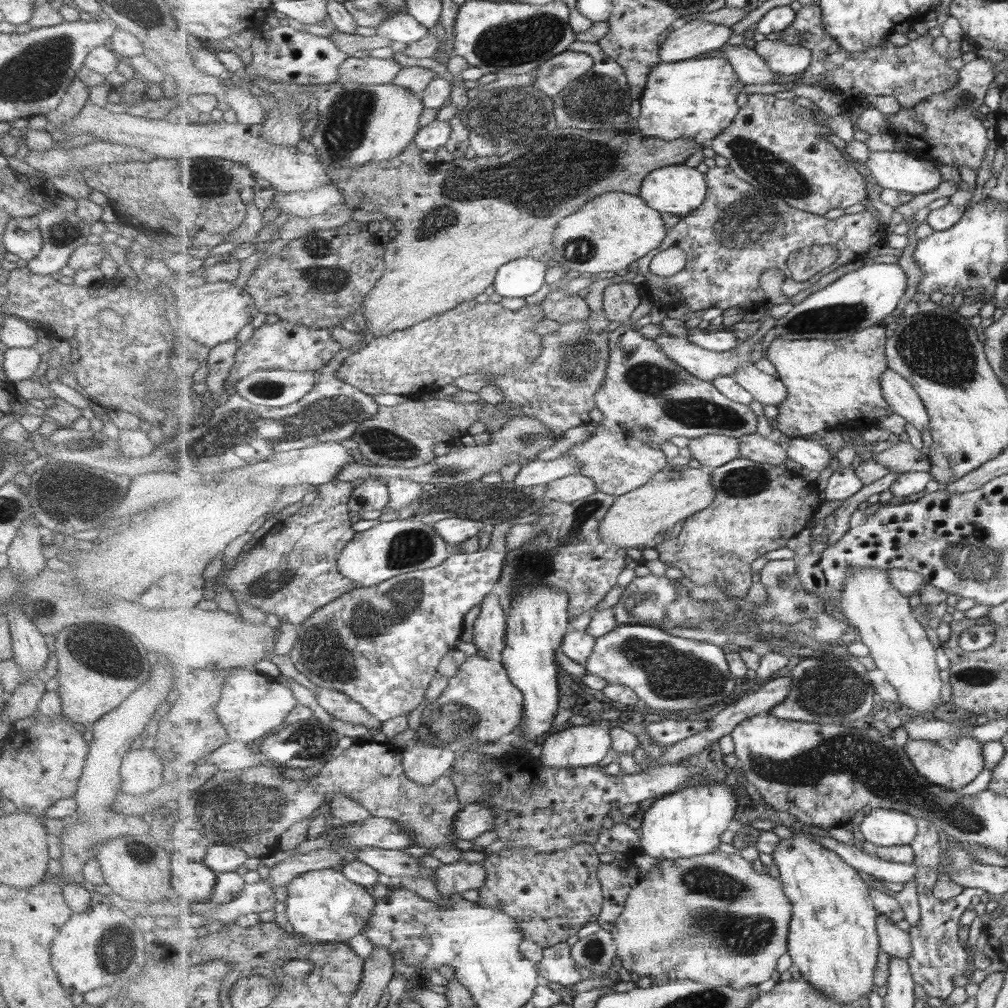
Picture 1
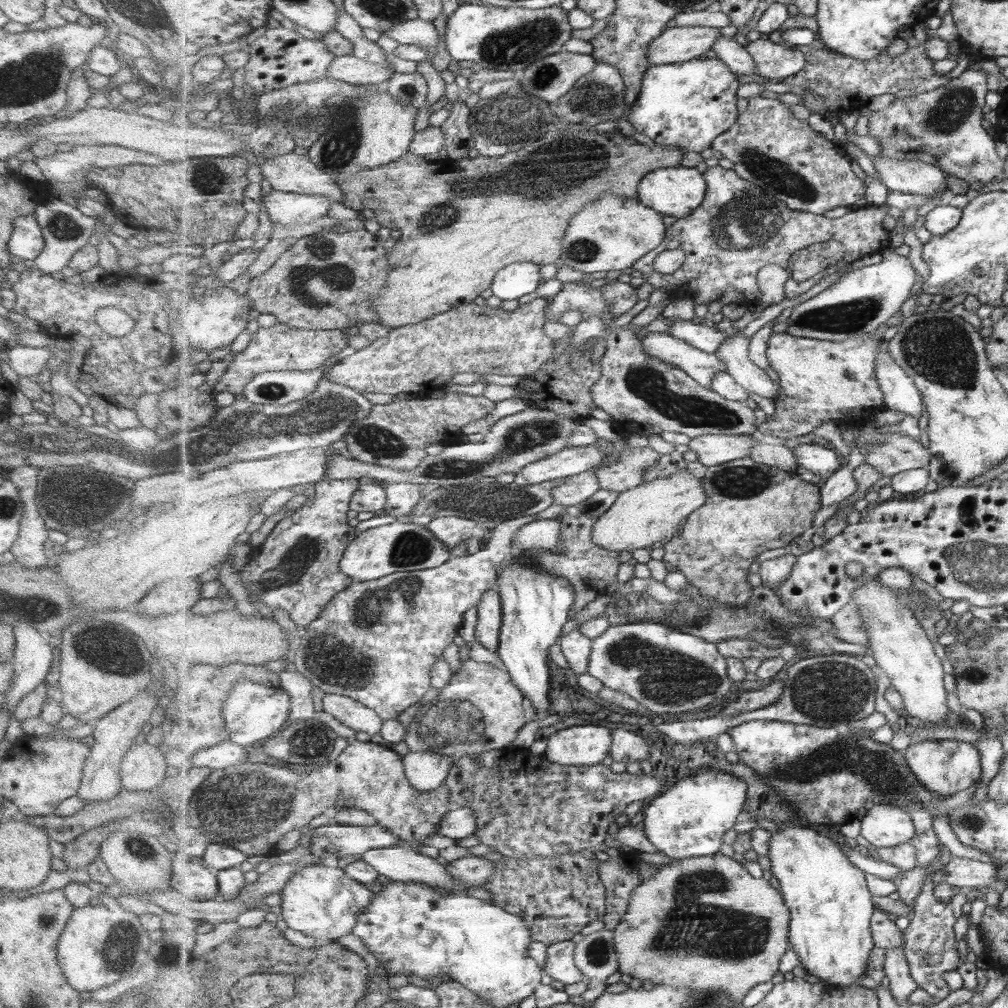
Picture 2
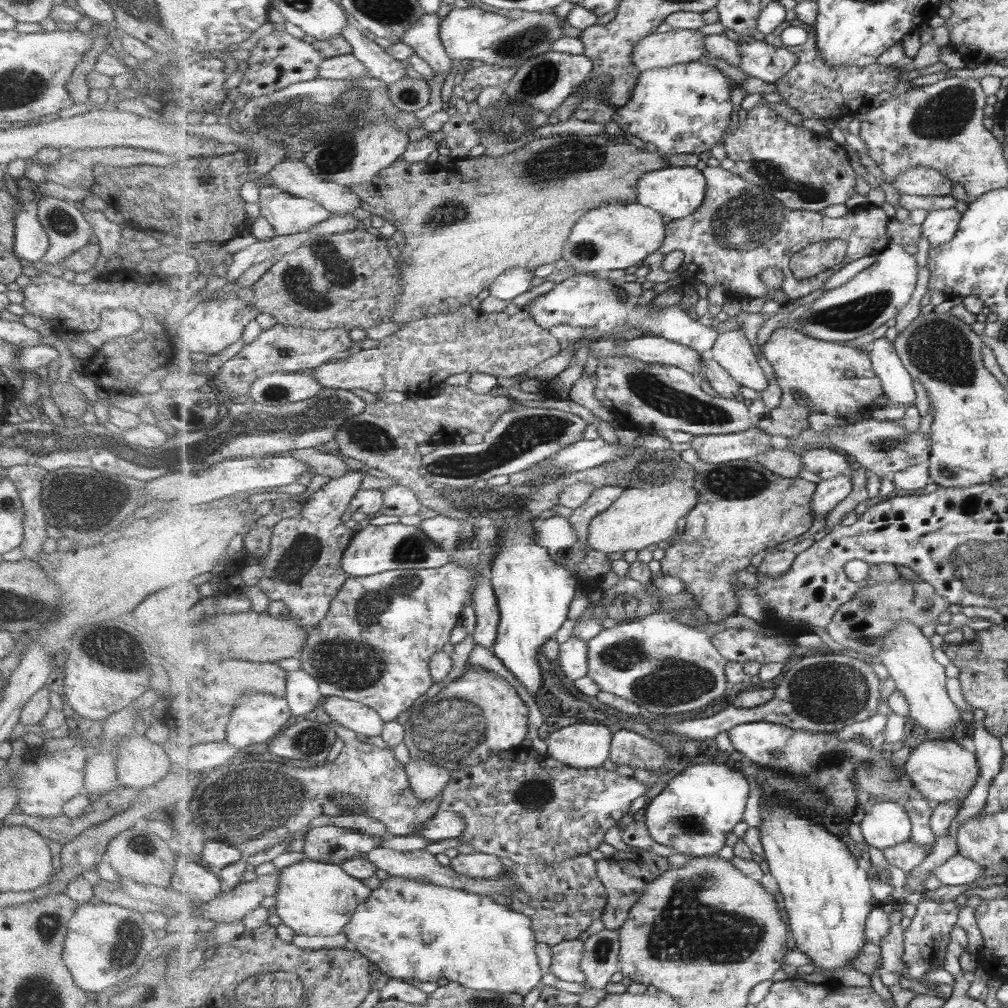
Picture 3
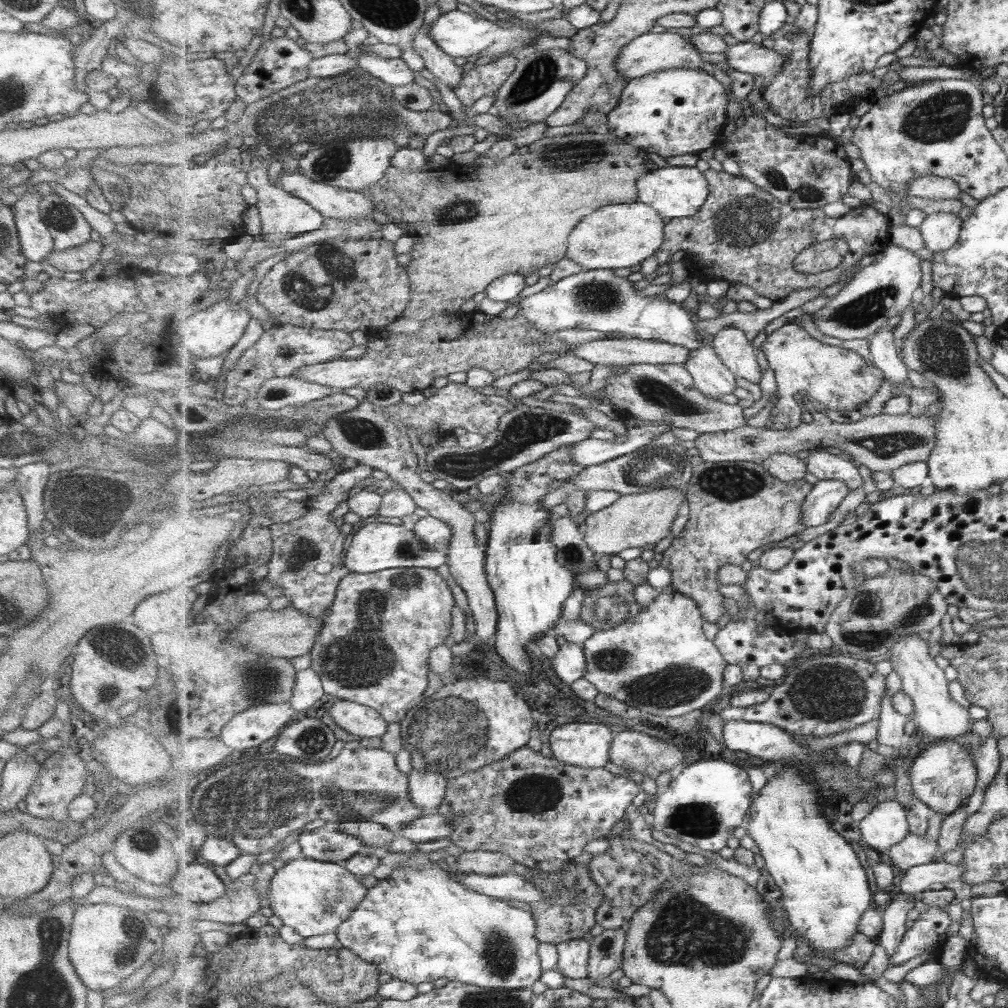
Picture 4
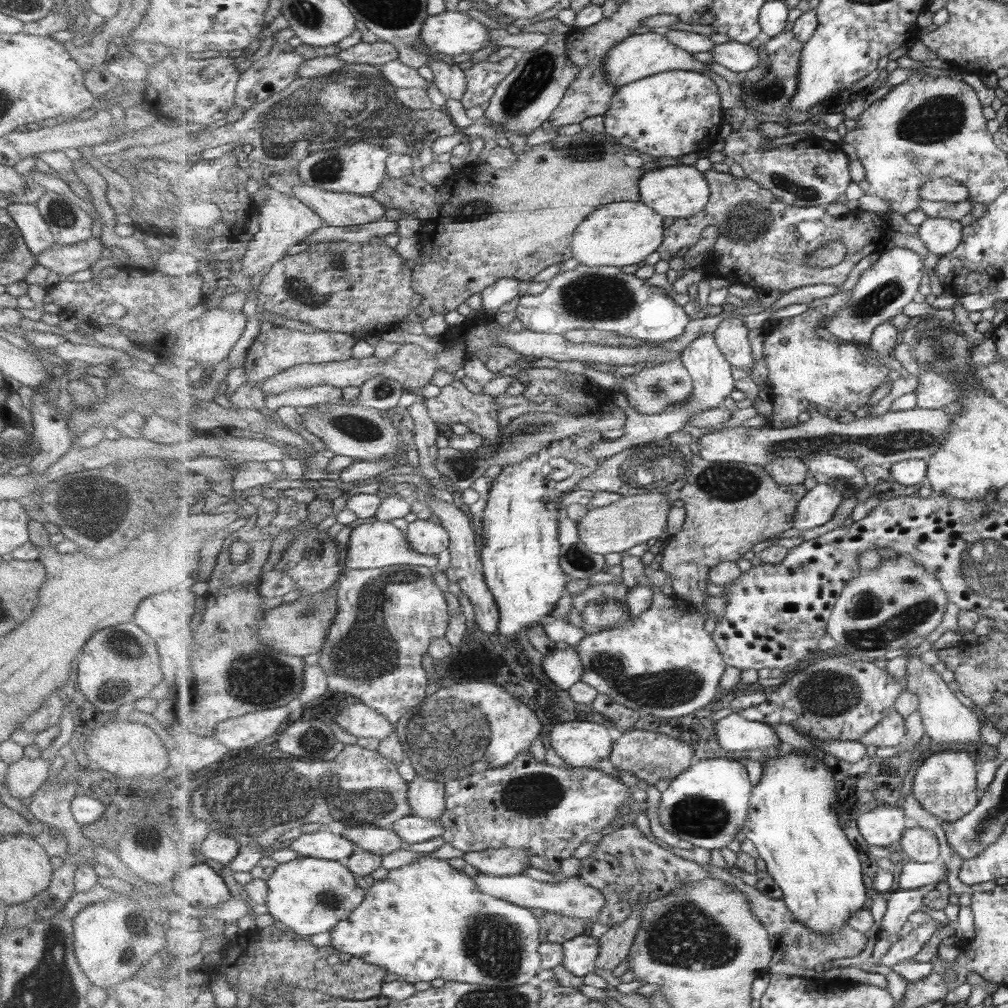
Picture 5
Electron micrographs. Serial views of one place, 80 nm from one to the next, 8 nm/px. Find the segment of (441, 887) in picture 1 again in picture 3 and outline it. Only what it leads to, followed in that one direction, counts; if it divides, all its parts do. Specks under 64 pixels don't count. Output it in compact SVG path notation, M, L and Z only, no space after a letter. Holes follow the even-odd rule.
M475 852L471 854L458 854L451 860L450 867L458 873L473 877L494 879L501 877L506 866L497 855Z

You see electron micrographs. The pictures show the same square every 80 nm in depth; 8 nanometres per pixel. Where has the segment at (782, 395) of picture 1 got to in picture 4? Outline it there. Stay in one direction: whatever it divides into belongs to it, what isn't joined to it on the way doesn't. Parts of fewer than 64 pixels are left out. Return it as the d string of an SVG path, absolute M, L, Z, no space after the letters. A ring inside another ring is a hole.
M727 327L713 336L712 345L718 357L741 378L759 384L761 368L757 349L751 345L751 339L740 328Z

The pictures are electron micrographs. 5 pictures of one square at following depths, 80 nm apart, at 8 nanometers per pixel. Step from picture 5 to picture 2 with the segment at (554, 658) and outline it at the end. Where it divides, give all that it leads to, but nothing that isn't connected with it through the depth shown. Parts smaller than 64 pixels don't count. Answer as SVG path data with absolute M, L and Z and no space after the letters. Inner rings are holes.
M578 628L561 636L559 643L569 661L570 669L576 676L588 672L593 642L594 640L585 636Z

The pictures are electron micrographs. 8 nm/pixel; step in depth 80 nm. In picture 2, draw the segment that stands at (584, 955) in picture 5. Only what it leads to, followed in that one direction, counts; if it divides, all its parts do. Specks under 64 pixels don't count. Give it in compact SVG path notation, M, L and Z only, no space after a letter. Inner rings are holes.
M564 940L548 947L548 961L545 973L563 985L575 984L588 979L577 966L575 949L578 943Z

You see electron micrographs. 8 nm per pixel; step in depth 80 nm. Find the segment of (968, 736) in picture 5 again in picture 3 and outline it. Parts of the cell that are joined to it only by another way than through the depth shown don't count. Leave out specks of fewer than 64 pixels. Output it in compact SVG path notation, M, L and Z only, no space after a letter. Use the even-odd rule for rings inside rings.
M898 620L881 640L883 651L877 659L883 664L896 683L896 690L901 691L909 701L910 719L924 728L927 733L948 734L961 720L961 710L949 698L947 692L947 674L933 656L933 646L929 638L921 632L916 624L908 620Z

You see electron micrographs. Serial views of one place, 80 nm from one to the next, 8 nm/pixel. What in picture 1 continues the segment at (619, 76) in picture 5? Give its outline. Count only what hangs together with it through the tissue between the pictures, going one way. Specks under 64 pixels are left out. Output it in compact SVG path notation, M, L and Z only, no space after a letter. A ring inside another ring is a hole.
M704 18L691 20L670 32L660 44L661 63L677 63L718 54L727 46L731 36L731 27L713 24Z

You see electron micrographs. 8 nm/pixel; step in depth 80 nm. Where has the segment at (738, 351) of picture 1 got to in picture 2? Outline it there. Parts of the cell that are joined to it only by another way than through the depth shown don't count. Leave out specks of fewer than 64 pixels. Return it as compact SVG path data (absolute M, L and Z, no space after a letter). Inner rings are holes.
M669 332L648 333L642 338L642 344L649 356L677 365L707 388L712 388L716 372L726 370L726 364L716 353L703 352Z

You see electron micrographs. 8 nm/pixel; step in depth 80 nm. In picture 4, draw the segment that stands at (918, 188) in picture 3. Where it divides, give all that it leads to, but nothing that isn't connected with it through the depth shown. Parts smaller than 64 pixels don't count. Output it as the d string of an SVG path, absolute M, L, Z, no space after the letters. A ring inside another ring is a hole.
M933 174L917 177L909 186L909 194L919 198L943 200L959 199L963 196L961 186L955 180L942 178Z

